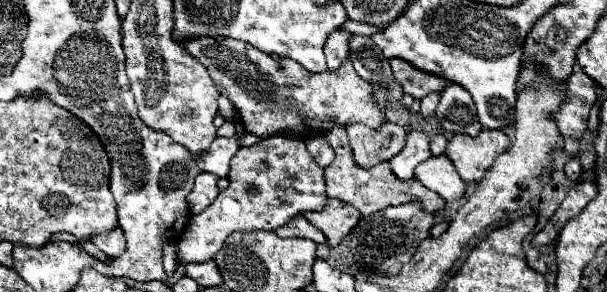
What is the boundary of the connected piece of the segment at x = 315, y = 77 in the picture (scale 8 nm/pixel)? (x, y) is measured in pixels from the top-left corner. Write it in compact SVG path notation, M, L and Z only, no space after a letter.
M200 36L184 42L184 48L198 58L210 72L220 94L226 94L242 116L250 134L260 138L276 130L294 130L302 138L326 134L332 126L362 122L370 128L384 124L384 112L374 102L374 88L360 78L346 58L336 72L312 74L294 60L274 60L272 56L248 46L248 42L224 36Z

